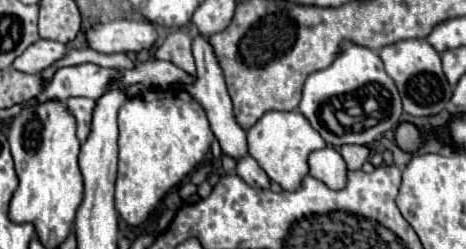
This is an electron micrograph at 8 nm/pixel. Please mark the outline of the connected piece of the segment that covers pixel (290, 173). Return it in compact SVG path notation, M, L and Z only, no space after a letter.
M267 111L249 131L247 131L249 155L261 165L271 181L279 183L285 191L297 191L303 177L309 173L307 157L311 151L327 147L323 137L311 127L307 117L299 111Z

